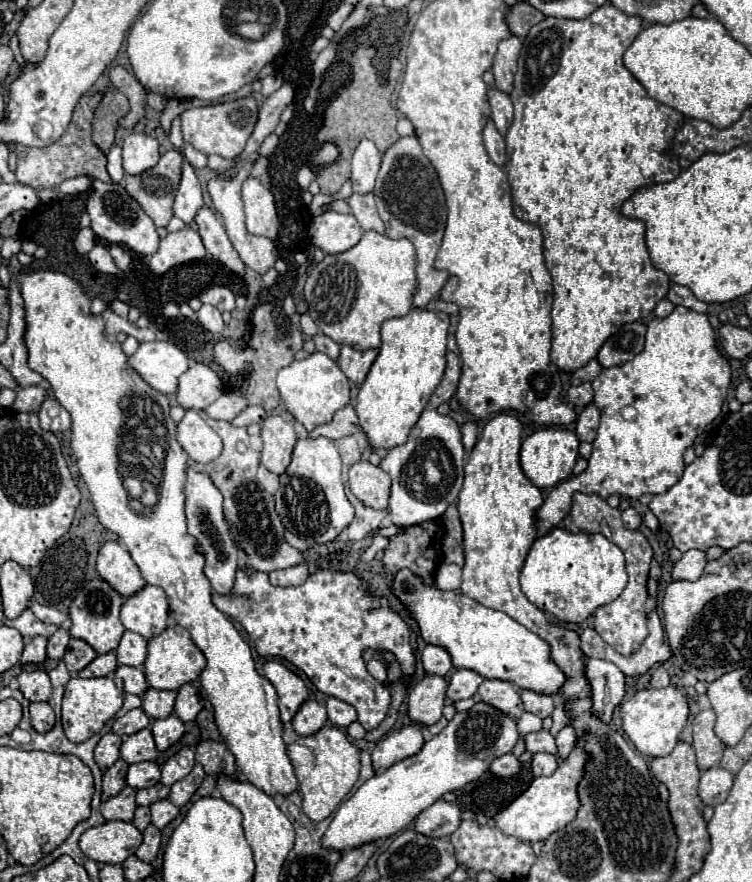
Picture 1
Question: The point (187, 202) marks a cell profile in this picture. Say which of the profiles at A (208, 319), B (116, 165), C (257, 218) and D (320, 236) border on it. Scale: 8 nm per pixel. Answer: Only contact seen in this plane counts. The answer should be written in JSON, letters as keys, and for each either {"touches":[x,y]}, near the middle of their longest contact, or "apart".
{"A":"apart","B":"apart","C":"apart","D":"apart"}

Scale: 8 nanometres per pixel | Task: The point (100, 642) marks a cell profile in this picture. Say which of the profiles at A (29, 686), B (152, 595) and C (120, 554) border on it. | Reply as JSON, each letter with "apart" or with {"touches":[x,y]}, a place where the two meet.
{"A":"apart","B":{"touches":[120,616]},"C":{"touches":[112,587]}}

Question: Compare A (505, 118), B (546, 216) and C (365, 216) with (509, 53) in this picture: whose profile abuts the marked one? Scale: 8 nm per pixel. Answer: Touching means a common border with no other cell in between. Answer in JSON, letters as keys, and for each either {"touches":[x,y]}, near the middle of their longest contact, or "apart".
{"A":{"touches":[501,91]},"B":{"touches":[517,66]},"C":"apart"}

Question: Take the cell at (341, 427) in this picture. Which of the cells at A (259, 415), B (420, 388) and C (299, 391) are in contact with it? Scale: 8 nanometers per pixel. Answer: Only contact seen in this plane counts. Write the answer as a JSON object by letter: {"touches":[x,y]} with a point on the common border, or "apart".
{"A":"apart","B":{"touches":[357,415]},"C":{"touches":[332,416]}}

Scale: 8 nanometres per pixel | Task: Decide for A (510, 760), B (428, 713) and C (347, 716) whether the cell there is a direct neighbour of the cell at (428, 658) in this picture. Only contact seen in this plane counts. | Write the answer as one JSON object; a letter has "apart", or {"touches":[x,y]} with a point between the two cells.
{"A":"apart","B":{"touches":[435,674]},"C":"apart"}

